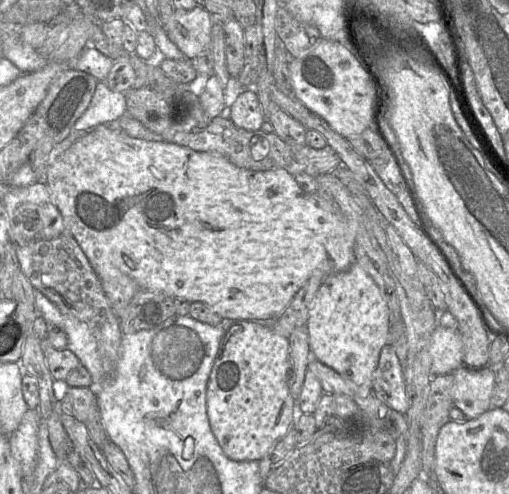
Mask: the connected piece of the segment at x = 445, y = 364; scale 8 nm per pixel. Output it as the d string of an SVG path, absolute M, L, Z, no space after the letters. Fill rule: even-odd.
M438 325L431 336L429 353L432 376L453 373L464 365L464 345L459 330Z

